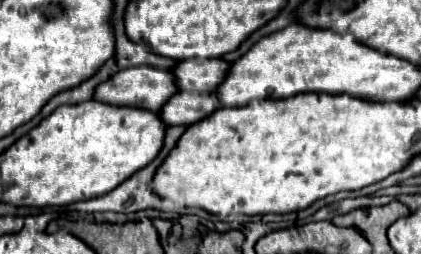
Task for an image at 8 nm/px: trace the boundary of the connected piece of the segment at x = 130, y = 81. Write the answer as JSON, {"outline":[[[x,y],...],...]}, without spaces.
{"outline":[[[140,65],[140,67],[124,69],[116,73],[114,77],[110,77],[106,83],[102,83],[96,89],[94,99],[102,103],[110,103],[110,105],[126,105],[126,107],[142,107],[150,111],[160,111],[164,107],[164,101],[168,101],[168,97],[172,97],[174,93],[178,93],[178,89],[176,89],[176,83],[172,81],[172,71],[156,69],[152,65]]]}

